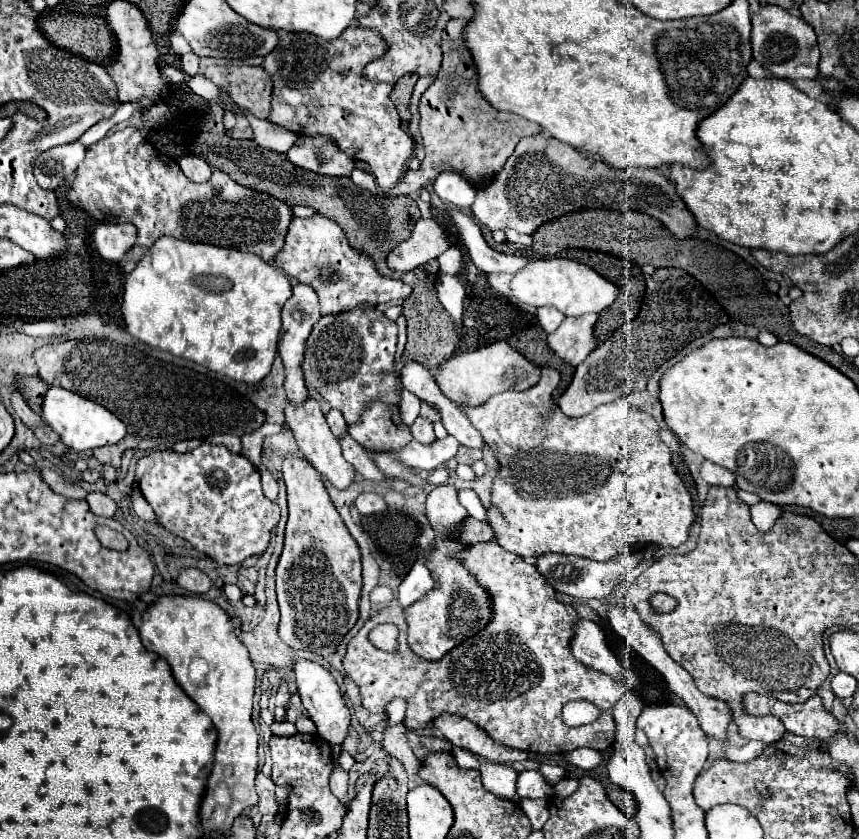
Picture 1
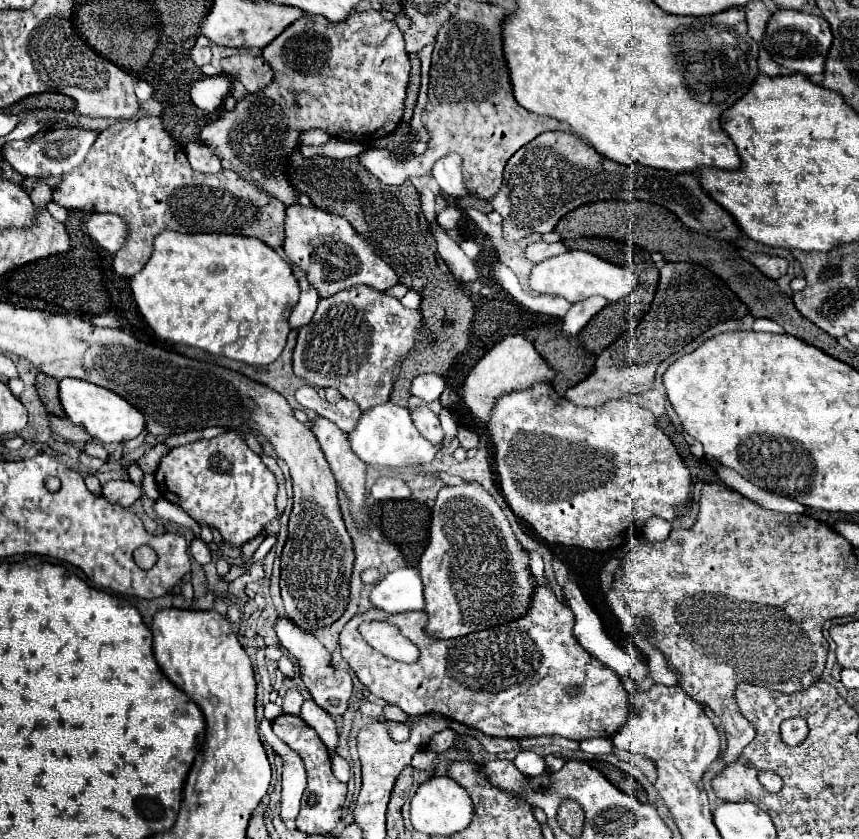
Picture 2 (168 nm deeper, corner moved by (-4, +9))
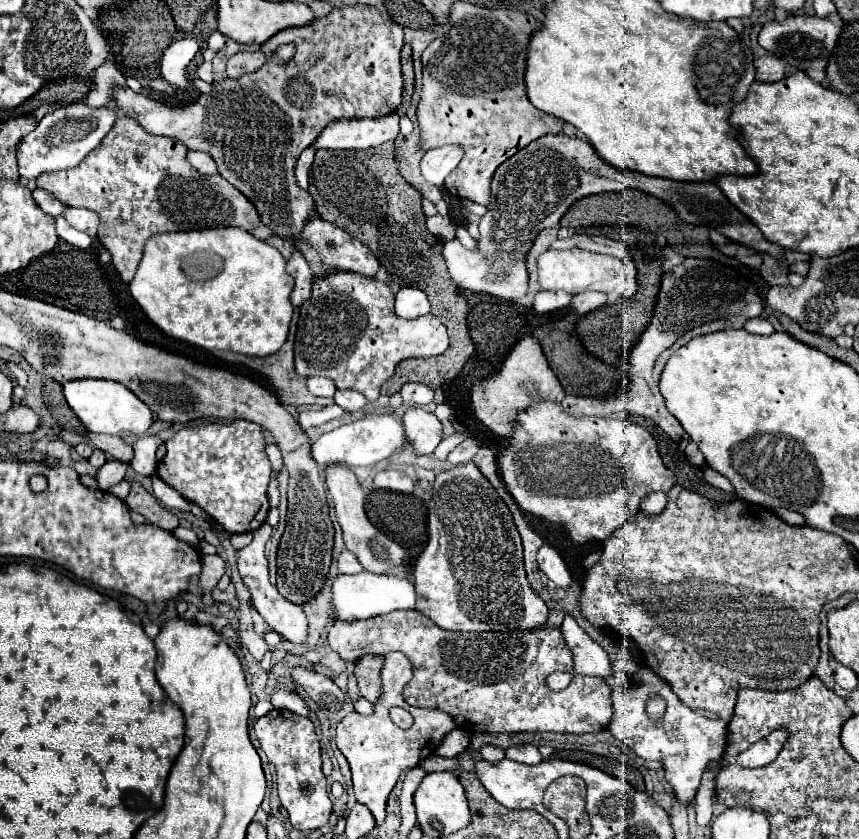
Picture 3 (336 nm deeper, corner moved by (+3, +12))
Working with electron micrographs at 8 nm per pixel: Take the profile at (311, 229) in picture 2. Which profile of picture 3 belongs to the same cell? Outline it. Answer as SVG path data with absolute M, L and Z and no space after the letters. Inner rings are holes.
M311 217L311 221L307 221L307 225L303 227L303 233L299 235L299 241L295 241L293 247L307 259L313 271L313 279L329 277L333 271L351 271L351 273L359 273L363 277L373 279L379 271L377 257L359 239L351 237L343 229L335 227L333 223L323 221L321 217Z

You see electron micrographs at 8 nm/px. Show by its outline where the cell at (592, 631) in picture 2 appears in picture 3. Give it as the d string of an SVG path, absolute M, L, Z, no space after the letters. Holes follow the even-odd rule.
M543 545L537 553L537 563L539 569L559 587L559 589L569 589L571 587L571 575L561 559L561 555L551 547L551 545Z

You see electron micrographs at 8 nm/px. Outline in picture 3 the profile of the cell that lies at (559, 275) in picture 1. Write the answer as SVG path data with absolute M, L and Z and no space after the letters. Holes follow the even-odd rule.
M567 249L567 251L545 251L537 259L539 283L541 289L549 291L567 291L571 295L583 291L601 291L609 297L623 297L627 293L627 265L613 255L583 251L583 249Z

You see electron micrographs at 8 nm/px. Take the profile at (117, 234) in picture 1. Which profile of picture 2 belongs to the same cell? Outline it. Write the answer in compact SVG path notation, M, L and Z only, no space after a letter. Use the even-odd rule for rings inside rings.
M92 214L84 226L88 236L112 254L116 254L126 240L126 224L116 214Z

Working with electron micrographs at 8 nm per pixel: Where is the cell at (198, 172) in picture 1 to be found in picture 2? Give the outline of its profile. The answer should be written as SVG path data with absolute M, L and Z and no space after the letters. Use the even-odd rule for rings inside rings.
M188 144L186 146L186 156L188 156L188 162L190 166L196 170L196 172L204 172L204 174L214 174L214 172L220 172L222 170L222 164L220 160L210 152L210 148L206 148L204 144Z

